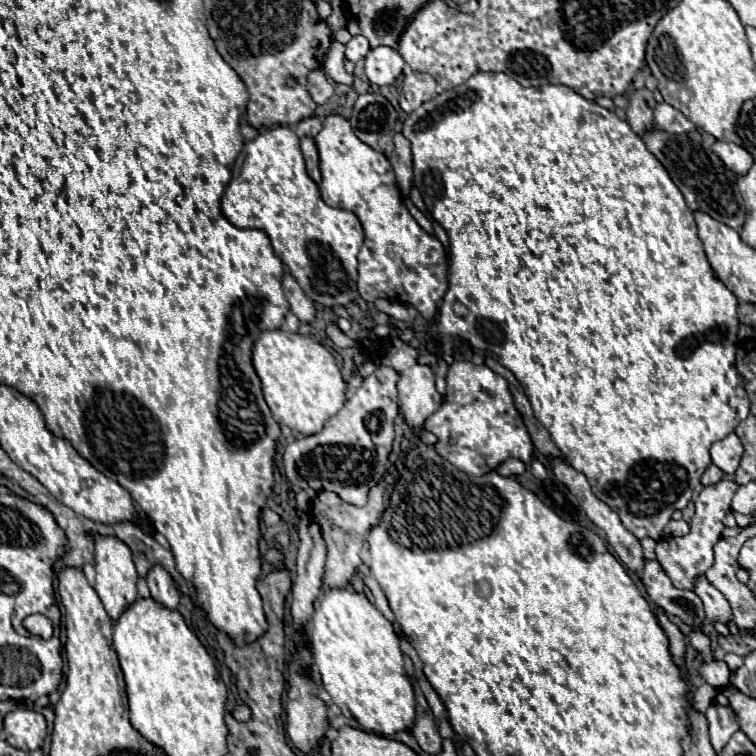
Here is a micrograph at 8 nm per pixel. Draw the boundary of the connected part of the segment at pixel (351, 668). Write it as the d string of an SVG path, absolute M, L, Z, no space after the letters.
M323 588L323 594L315 606L309 634L313 662L321 674L323 688L331 694L343 716L355 718L363 726L363 730L381 736L391 736L399 730L409 730L413 726L415 696L403 668L403 652L399 648L399 638L393 632L391 622L367 600L363 592L351 592L349 588Z

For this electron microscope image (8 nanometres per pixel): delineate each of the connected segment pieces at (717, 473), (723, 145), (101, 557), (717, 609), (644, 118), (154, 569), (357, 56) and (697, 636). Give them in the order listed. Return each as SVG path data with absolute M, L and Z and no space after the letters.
M711 464L711 466L703 472L703 476L701 476L701 484L703 484L703 486L713 486L713 484L717 484L721 478L723 478L723 472L721 472L717 466Z
M715 142L713 144L713 152L723 160L723 164L735 172L737 176L743 176L749 172L749 168L753 166L753 156L737 146L737 144L731 144L731 142Z
M93 534L93 542L95 542L95 572L97 572L97 580L95 580L95 590L107 610L107 614L117 620L121 610L133 602L133 598L137 598L137 570L133 564L133 556L129 546L119 540L117 536L103 536L103 534Z
M697 576L695 578L693 592L703 600L703 606L705 606L707 618L709 618L709 624L713 624L717 620L727 624L731 620L731 608L729 608L727 598L713 584L709 584L707 578Z
M643 88L643 90L633 90L629 94L631 102L629 102L629 108L627 108L627 122L631 126L631 130L637 134L637 136L643 136L645 132L651 132L655 130L655 118L653 118L653 110L657 106L657 102L653 100L653 94Z
M161 564L151 566L151 570L147 574L147 584L149 584L153 598L157 598L157 602L161 602L163 606L169 606L169 608L177 608L179 590L177 590L171 574Z
M357 34L347 42L347 50L345 50L345 58L351 62L359 62L361 58L365 58L365 54L369 52L369 42L365 36Z
M691 632L691 646L701 654L709 654L709 638L703 632Z

